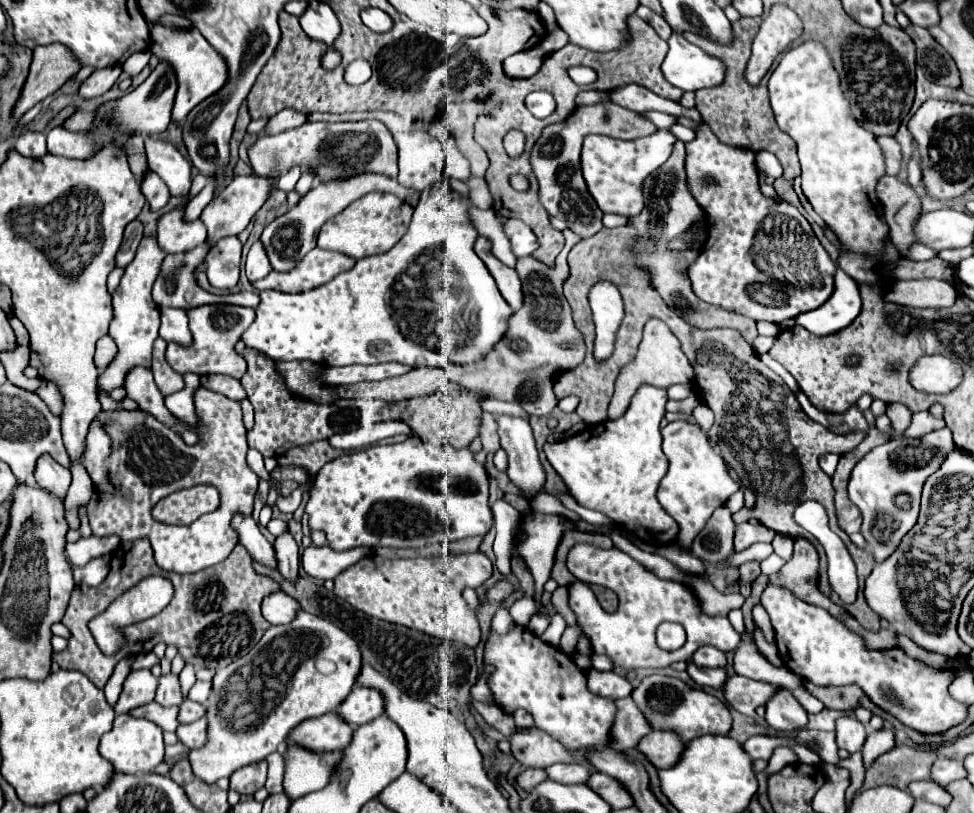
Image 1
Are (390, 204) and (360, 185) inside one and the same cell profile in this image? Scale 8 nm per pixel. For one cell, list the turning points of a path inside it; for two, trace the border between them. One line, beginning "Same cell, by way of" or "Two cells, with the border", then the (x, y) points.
Two cells, with the border (323, 225), (327, 220), (347, 209), (349, 204), (358, 200), (361, 196), (366, 196), (369, 192), (383, 191), (395, 193), (399, 198), (409, 201)

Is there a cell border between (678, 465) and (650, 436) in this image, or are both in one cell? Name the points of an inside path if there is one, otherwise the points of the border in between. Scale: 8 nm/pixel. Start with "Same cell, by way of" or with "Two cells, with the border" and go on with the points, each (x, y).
Two cells, with the border (664, 424), (660, 427), (660, 431), (662, 434), (662, 449), (668, 460), (668, 470), (660, 483), (656, 495), (663, 510), (676, 520)

